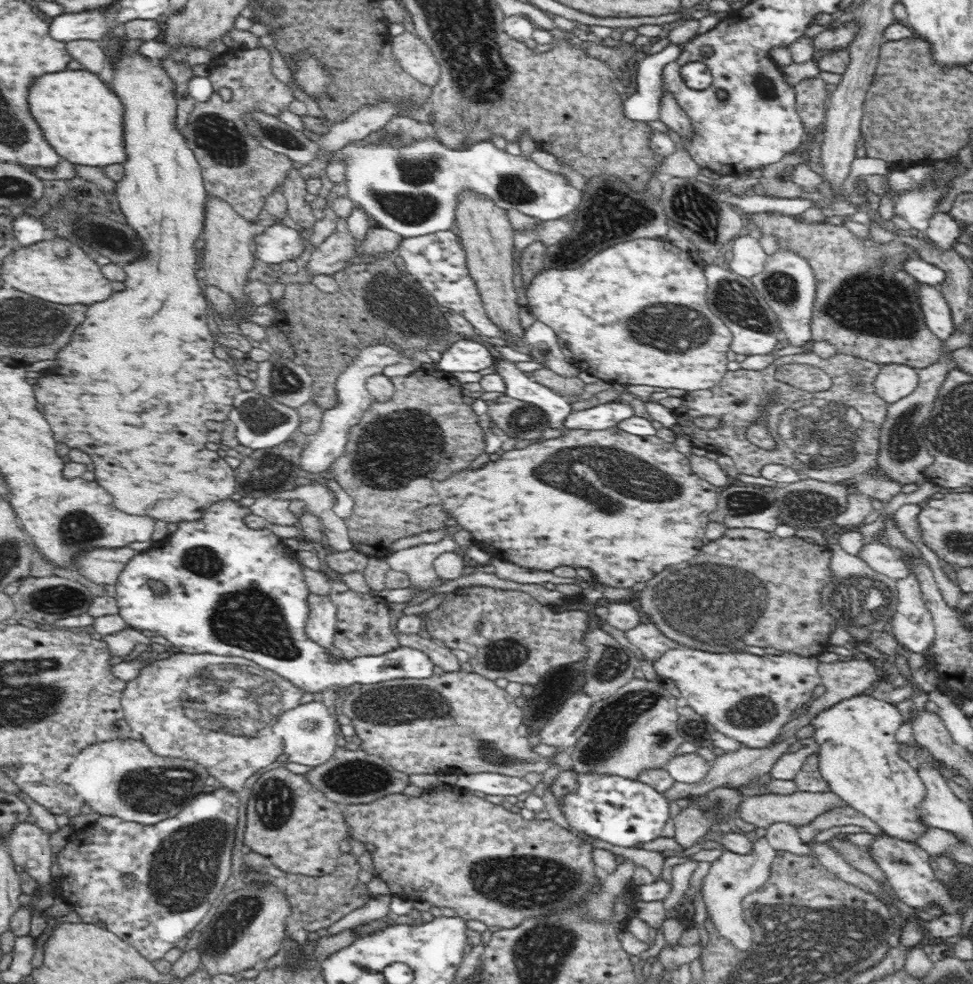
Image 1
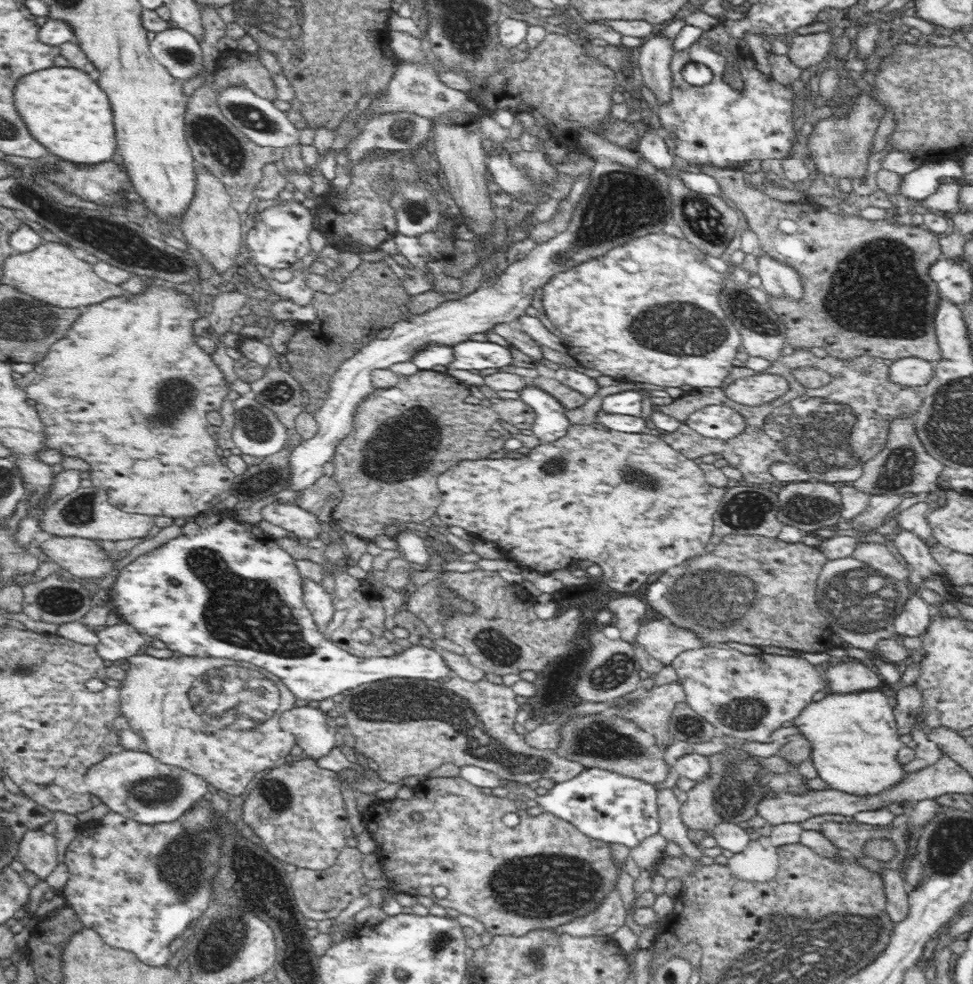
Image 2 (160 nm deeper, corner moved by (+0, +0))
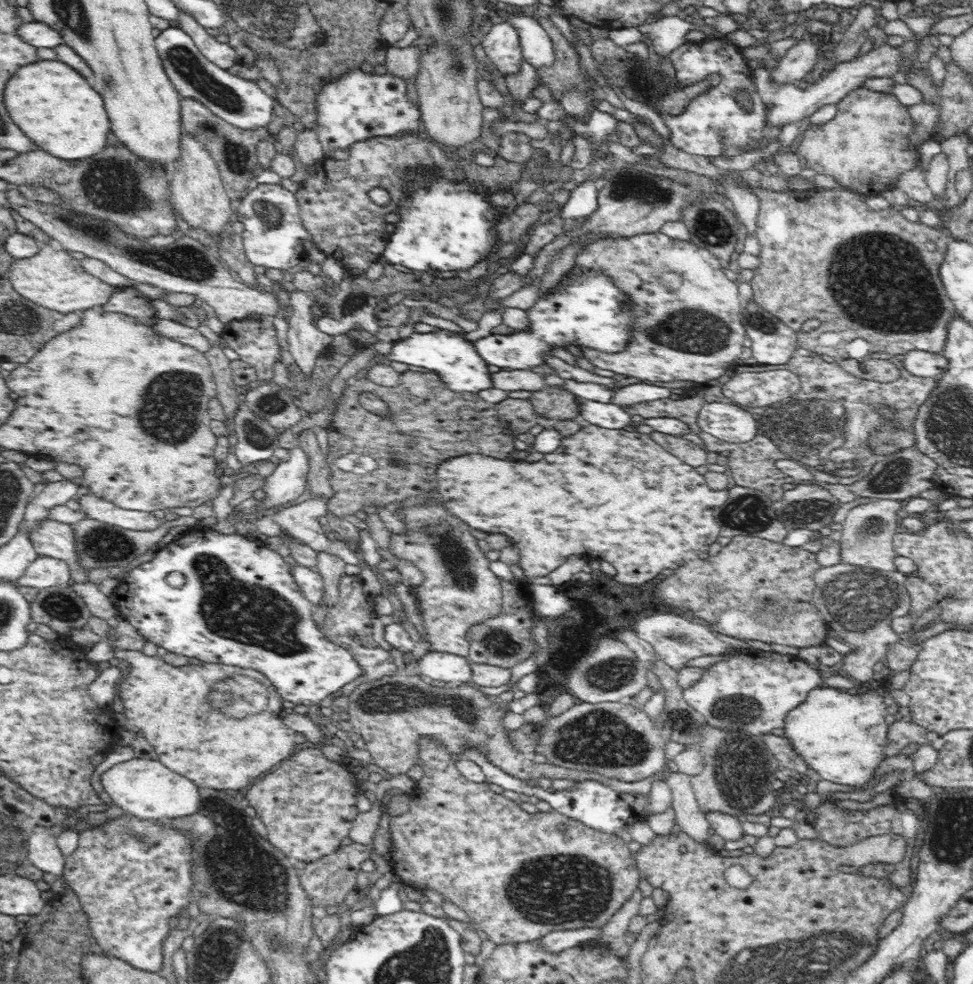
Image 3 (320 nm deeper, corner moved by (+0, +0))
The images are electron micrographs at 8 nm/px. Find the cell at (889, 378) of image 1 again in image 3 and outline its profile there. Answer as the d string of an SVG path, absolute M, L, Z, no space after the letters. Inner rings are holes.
M914 349L901 356L901 362L908 374L919 377L939 378L947 370L947 360L942 353Z

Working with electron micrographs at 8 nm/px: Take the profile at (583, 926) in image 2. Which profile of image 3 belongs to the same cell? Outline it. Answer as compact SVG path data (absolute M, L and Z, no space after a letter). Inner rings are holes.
M598 926L598 928L576 928L576 930L556 930L546 934L538 942L542 945L542 949L546 949L550 953L560 953L586 941L593 941L593 938L602 939L602 934L602 926Z

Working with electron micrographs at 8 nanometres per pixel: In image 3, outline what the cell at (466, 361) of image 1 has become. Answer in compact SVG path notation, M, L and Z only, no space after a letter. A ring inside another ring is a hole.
M586 272L565 283L556 283L548 294L540 294L532 308L525 310L530 321L528 330L512 334L490 333L474 341L478 356L486 364L512 370L530 370L544 364L544 356L552 355L552 348L564 348L568 344L586 346L600 352L622 352L632 338L632 308L626 304L622 290L602 272Z

